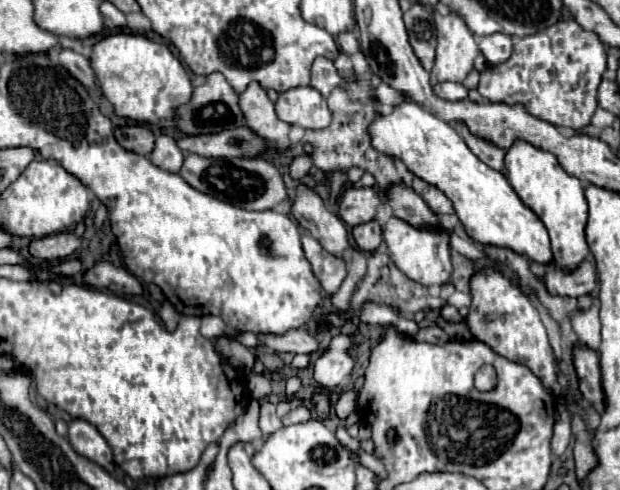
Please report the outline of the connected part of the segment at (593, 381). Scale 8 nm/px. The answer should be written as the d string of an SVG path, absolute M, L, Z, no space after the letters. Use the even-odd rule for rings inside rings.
M577 346L575 368L579 378L579 392L583 392L583 398L595 408L597 414L603 414L603 386L601 386L599 356L591 348Z

